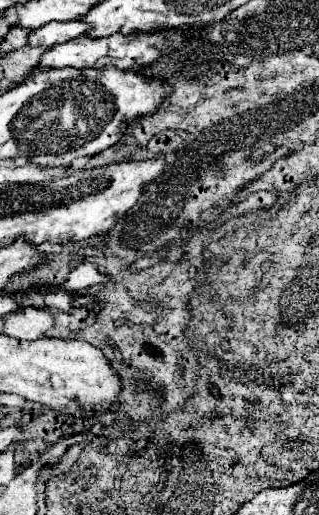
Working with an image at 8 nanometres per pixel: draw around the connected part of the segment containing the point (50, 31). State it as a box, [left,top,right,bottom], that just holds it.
[28,20,90,48]

